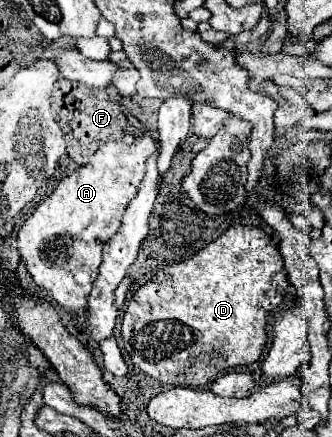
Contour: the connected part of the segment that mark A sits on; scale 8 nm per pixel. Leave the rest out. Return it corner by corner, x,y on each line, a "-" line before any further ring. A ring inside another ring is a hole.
150,133
138,137
134,145
126,145
122,141
104,143
84,167
64,177
60,185
52,191
52,195
44,199
20,227
18,231
20,257
26,261
26,269
32,275
38,289
42,291
42,295
52,299
52,303
56,303
60,309
70,313
88,309
88,297
100,273
98,267
102,261
102,249
106,241
112,237
112,233
116,233
116,229
120,227
120,219
126,213
128,203
136,197
138,185
146,173
146,159
154,153
154,149
156,145

